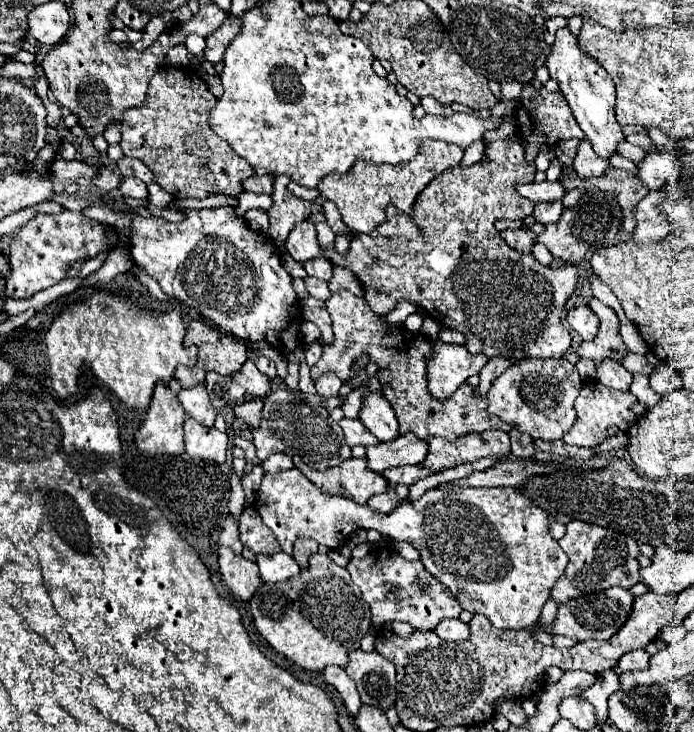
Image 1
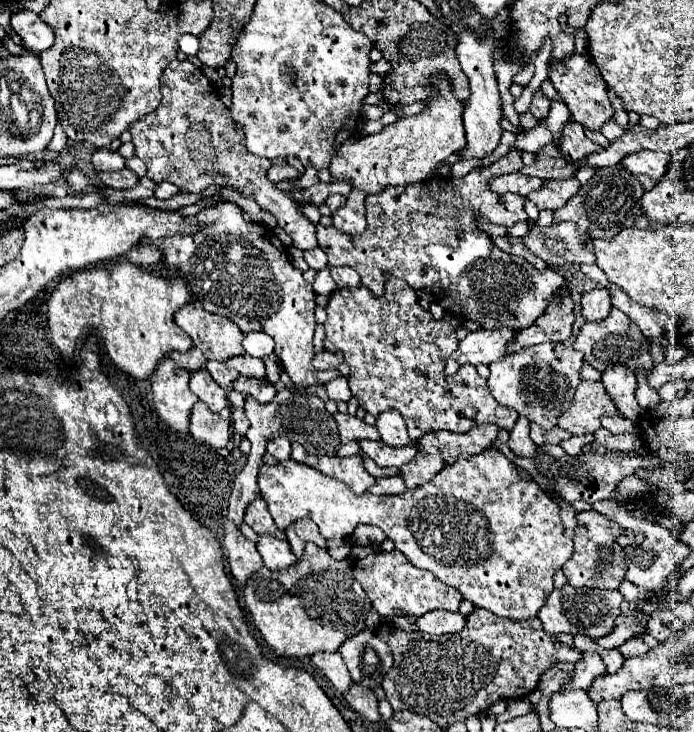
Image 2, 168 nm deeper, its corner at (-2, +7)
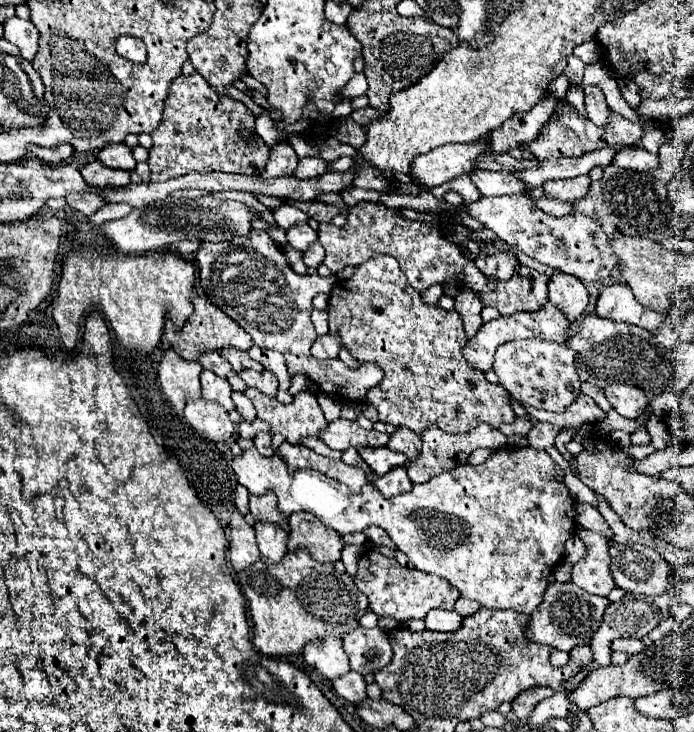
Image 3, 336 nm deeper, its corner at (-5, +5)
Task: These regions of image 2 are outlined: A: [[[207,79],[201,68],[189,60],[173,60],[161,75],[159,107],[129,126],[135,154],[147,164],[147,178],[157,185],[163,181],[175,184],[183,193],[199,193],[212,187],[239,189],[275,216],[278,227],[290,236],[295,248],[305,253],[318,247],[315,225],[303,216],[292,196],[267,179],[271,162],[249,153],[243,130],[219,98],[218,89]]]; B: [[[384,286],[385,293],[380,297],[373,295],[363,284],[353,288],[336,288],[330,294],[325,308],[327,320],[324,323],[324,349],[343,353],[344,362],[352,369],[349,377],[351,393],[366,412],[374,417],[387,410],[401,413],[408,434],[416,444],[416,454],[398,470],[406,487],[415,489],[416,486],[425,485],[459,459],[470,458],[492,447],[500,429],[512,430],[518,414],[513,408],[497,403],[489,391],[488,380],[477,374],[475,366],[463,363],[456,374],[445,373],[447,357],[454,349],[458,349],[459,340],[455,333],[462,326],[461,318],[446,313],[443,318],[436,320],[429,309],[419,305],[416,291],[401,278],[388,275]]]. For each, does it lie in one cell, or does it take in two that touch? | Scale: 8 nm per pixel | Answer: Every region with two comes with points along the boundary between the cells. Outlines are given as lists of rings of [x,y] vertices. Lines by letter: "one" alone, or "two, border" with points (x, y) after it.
A: one
B: two, border (499, 429), (492, 423), (474, 425), (463, 432), (434, 429), (427, 431), (414, 441)

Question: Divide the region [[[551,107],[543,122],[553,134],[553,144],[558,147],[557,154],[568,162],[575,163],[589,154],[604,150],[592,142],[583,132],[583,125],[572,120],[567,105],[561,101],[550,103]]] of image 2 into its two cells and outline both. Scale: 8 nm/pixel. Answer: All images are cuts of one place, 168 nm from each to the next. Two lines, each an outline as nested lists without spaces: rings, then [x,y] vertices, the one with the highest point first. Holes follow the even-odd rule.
[[[555,101],[550,103],[551,107],[548,115],[543,122],[547,122],[547,128],[551,130],[553,134],[553,144],[558,147],[559,140],[561,140],[561,128],[567,124],[569,119],[572,119],[567,105],[561,101]]]
[[[569,119],[561,128],[561,140],[557,154],[568,162],[575,163],[586,158],[589,154],[604,150],[599,144],[592,142],[583,132],[583,125]]]

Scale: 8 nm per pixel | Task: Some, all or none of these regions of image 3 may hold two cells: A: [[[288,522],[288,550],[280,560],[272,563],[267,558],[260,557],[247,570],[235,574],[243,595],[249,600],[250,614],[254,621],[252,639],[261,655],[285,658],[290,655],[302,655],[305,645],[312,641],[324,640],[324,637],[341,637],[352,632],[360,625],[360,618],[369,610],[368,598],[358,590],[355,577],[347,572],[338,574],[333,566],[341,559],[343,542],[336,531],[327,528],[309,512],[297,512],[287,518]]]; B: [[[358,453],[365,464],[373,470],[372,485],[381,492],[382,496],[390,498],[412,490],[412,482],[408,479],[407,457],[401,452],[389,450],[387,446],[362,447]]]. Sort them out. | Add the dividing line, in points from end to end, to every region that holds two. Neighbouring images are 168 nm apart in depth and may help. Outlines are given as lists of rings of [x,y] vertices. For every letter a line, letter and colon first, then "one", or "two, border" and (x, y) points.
A: two, border (289, 552), (302, 546), (314, 559), (332, 565)
B: two, border (404, 466), (398, 465), (386, 473), (374, 477)

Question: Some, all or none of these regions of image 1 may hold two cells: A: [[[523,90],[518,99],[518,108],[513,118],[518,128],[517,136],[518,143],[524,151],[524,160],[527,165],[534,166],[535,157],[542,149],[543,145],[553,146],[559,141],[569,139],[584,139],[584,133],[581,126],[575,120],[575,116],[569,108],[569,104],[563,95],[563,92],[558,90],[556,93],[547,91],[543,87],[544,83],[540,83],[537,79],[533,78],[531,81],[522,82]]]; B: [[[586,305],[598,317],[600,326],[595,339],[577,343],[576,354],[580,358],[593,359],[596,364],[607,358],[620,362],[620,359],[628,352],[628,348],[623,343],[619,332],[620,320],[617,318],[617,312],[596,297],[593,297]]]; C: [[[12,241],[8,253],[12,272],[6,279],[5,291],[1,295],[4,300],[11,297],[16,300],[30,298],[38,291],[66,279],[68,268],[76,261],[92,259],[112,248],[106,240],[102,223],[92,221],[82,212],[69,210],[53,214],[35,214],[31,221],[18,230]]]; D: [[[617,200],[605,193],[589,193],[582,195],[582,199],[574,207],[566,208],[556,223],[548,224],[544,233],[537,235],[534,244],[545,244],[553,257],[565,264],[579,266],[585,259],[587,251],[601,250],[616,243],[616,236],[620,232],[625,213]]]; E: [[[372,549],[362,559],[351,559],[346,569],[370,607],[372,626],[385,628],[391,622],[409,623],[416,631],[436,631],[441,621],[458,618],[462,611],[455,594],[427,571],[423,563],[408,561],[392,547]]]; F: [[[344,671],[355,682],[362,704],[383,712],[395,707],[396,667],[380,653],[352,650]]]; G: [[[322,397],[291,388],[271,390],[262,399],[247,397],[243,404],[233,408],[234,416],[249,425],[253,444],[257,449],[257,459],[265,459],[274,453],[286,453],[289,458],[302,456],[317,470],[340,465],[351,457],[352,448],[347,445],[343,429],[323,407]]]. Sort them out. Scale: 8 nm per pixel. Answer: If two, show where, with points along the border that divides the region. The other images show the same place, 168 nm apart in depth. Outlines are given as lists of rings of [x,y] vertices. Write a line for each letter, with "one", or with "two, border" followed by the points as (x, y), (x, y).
A: one
B: one
C: one
D: one
E: one
F: one
G: two, border (263, 400), (260, 425), (250, 428)

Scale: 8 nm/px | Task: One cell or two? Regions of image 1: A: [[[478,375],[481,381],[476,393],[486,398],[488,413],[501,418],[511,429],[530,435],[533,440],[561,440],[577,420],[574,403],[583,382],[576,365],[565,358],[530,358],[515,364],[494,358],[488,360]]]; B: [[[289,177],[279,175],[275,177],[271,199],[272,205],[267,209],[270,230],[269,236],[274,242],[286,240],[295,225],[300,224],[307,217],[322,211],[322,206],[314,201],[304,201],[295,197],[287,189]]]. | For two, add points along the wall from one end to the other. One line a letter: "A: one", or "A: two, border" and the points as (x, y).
A: two, border (510, 364), (489, 386), (485, 394), (486, 397)
B: one

